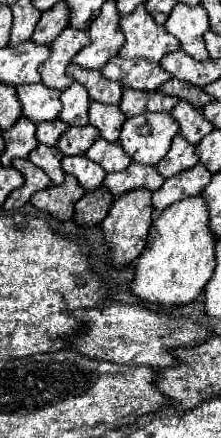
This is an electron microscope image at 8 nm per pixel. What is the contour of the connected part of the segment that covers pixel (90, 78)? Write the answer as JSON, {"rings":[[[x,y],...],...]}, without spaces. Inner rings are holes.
{"rings":[[[69,64],[67,66],[69,74],[73,74],[73,78],[83,84],[89,92],[89,98],[91,100],[97,100],[97,102],[103,102],[103,104],[119,104],[121,100],[121,84],[105,78],[99,70],[85,70],[81,66],[75,66],[75,64]]]}

